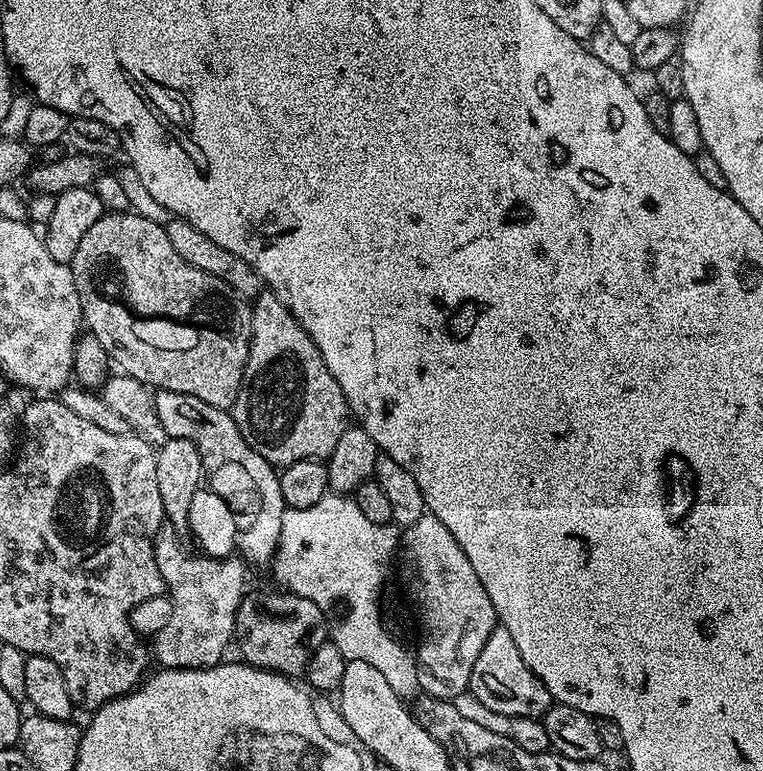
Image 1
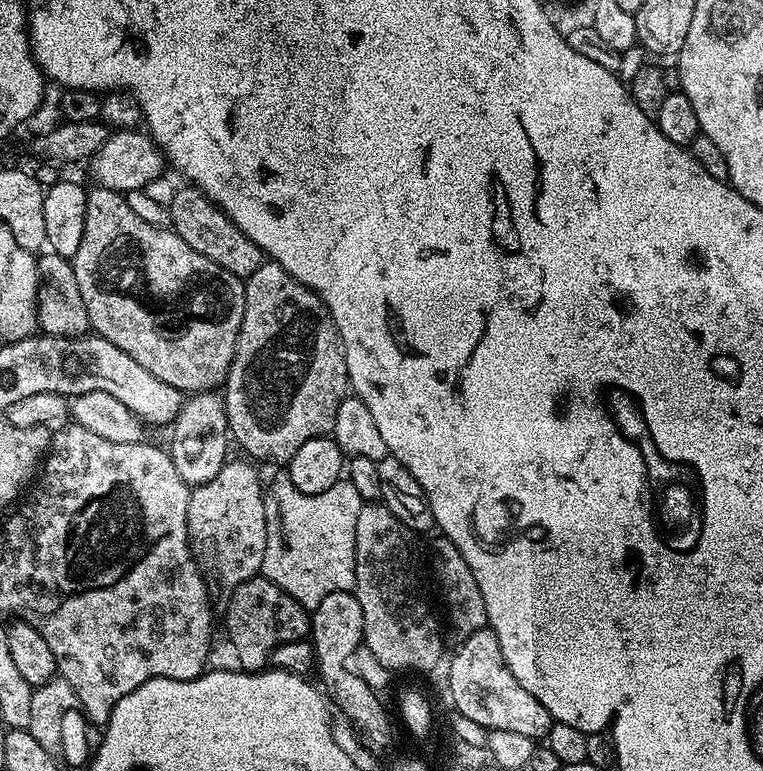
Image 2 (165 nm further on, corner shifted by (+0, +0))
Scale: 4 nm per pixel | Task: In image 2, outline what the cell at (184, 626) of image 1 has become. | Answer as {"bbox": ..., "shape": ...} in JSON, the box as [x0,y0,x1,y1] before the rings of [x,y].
{"bbox":[188,459,266,590],"shape":[[[229,459],[214,478],[190,491],[188,542],[192,546],[192,555],[205,573],[216,572],[216,580],[225,590],[237,588],[251,576],[257,575],[263,569],[266,554],[265,485],[260,484],[260,476],[256,473],[257,465],[244,460]]]}

